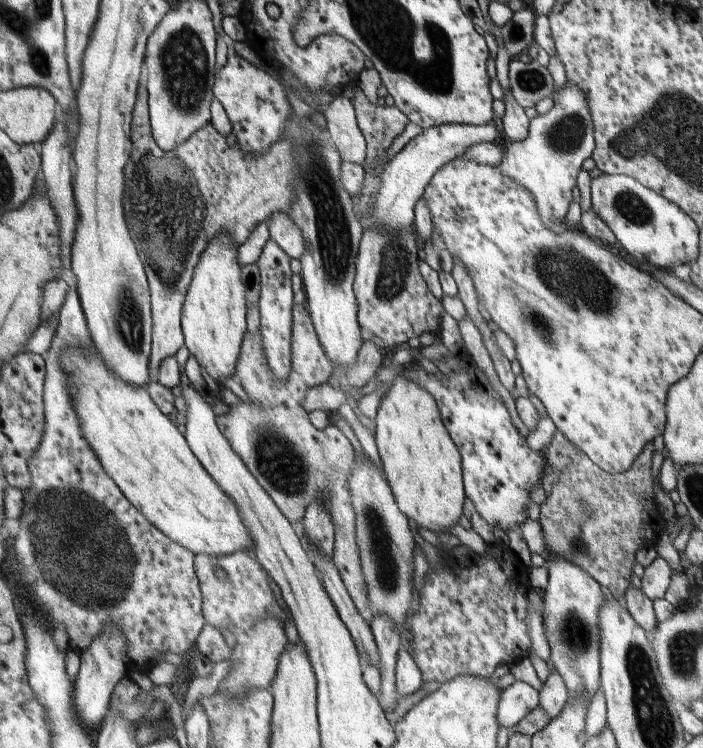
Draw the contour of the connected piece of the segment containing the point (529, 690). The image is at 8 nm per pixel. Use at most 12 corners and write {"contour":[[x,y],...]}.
{"contour":[[515,681],[500,693],[499,726],[518,727],[539,691]]}

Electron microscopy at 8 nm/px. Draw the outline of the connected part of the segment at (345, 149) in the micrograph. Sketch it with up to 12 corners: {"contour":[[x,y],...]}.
{"contour":[[351,103],[323,113],[334,147],[345,161],[362,168],[364,135]]}

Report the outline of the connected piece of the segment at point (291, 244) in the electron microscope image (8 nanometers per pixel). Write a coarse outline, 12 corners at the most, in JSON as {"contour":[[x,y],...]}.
{"contour":[[273,213],[269,236],[300,260],[306,250],[300,227],[288,213]]}

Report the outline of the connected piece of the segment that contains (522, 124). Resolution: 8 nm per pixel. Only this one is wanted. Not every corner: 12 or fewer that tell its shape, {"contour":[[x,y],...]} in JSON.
{"contour":[[510,89],[498,121],[502,138],[525,139],[529,125],[525,108]]}

